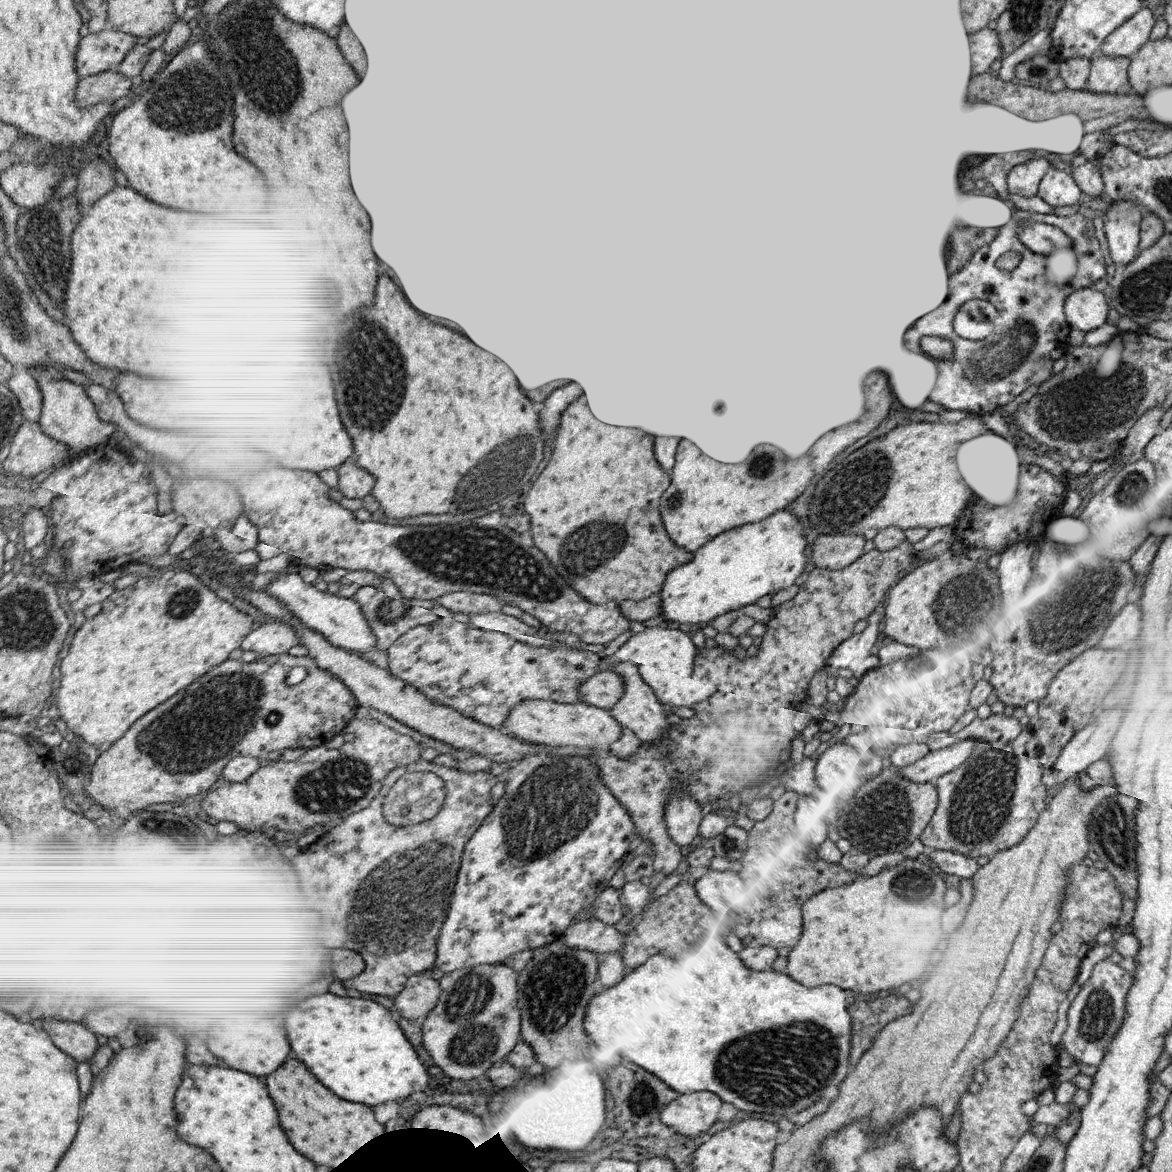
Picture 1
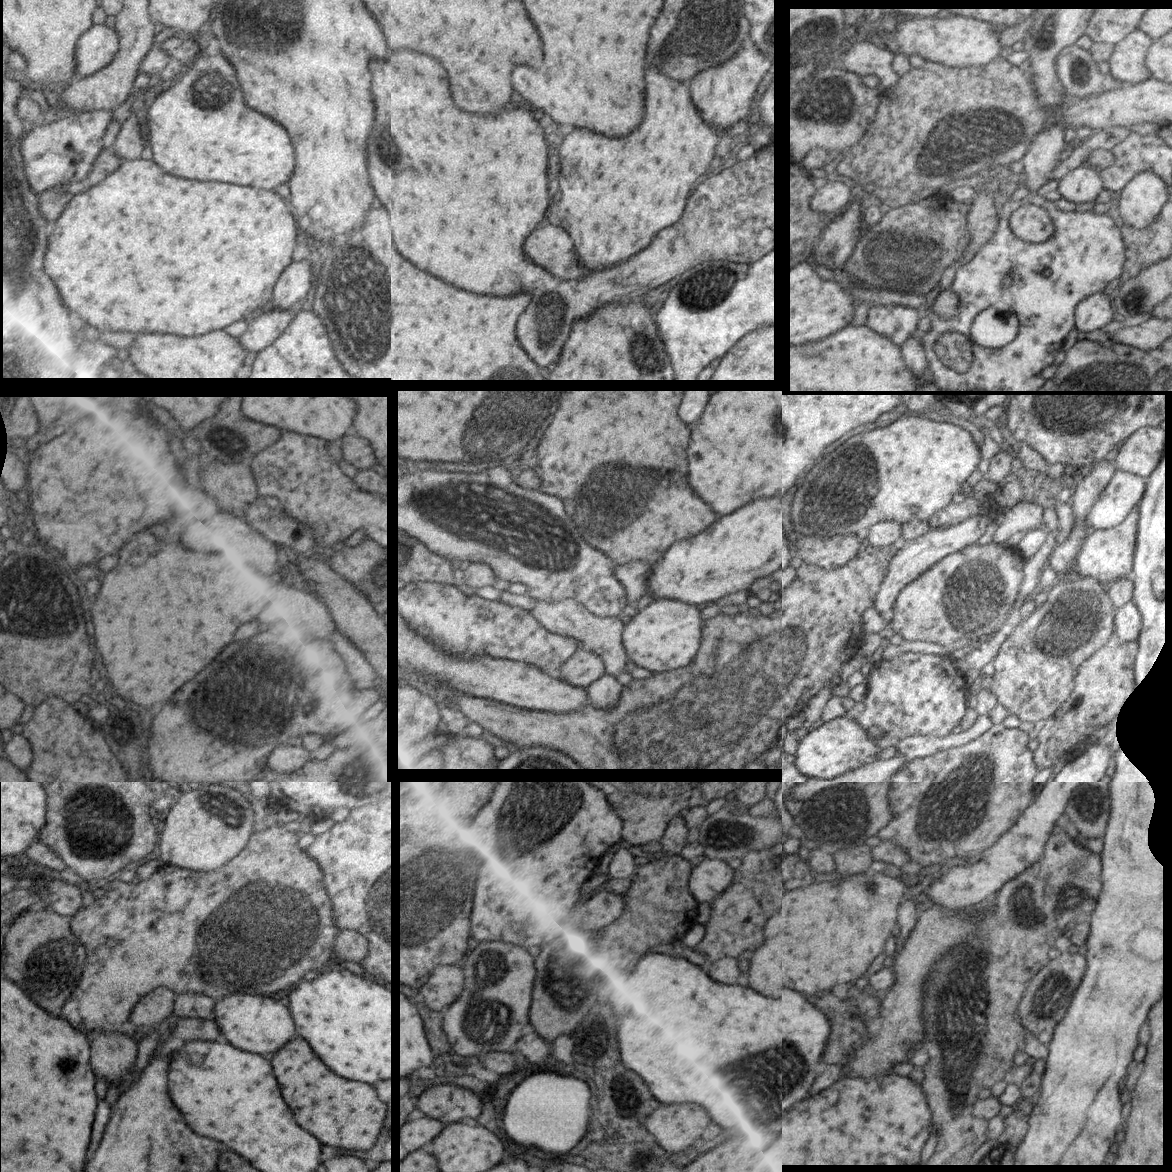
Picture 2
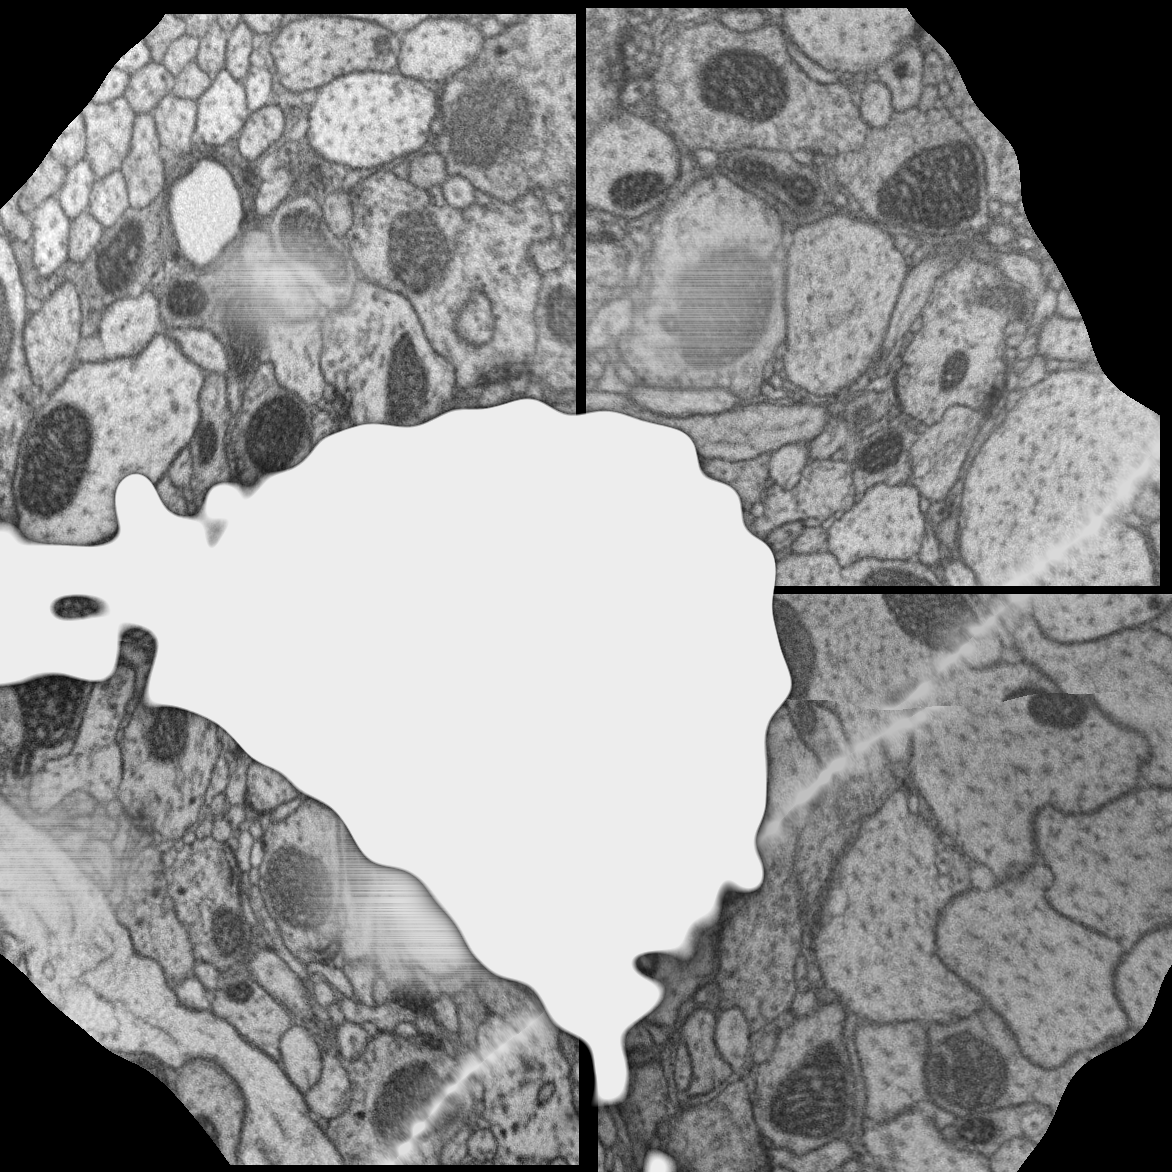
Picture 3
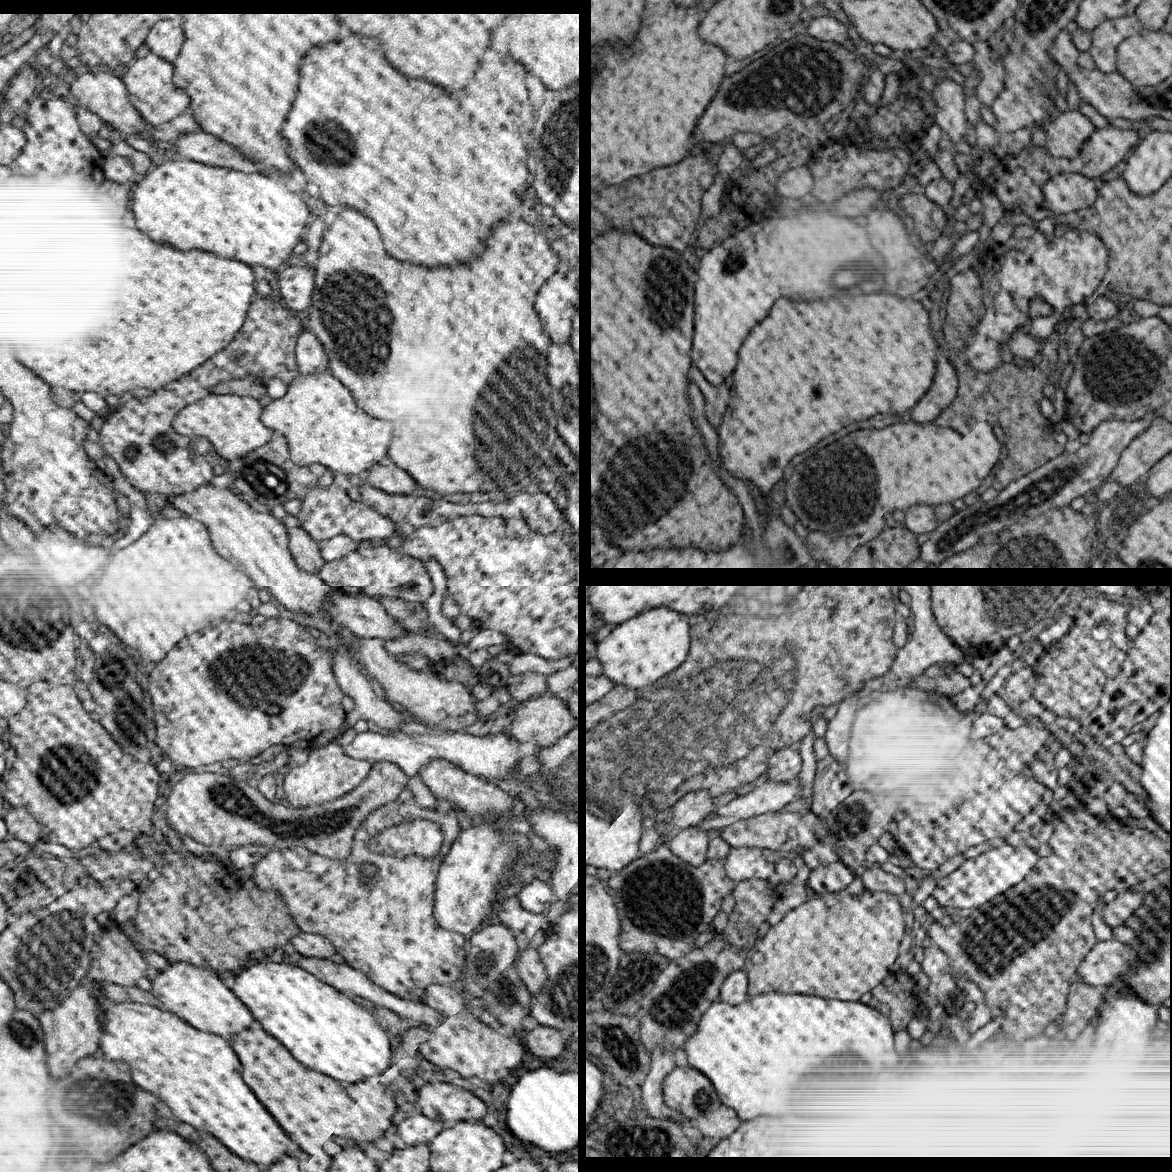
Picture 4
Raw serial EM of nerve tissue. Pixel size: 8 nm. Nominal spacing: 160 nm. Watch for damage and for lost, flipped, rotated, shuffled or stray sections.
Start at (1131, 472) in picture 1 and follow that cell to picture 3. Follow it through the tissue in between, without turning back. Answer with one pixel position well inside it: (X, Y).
(301, 1050)

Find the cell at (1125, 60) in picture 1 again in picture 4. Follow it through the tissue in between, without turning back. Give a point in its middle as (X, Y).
(1104, 39)

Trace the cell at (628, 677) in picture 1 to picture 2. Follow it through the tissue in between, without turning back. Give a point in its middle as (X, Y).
(572, 619)

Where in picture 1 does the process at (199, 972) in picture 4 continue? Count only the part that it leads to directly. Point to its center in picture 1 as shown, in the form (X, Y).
(255, 1044)

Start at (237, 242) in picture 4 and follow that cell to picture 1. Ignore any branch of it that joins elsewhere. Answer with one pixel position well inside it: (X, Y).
(180, 146)

